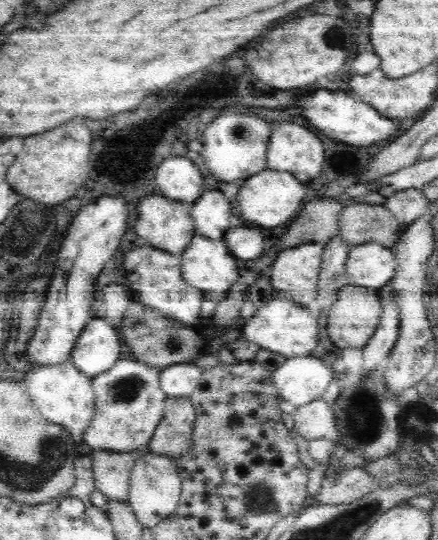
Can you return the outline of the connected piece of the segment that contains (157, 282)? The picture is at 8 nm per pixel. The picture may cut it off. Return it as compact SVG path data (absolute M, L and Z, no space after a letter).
M150 245L135 246L129 252L125 252L123 270L127 274L129 286L137 292L136 298L143 304L156 308L165 317L175 319L191 328L198 327L205 321L201 315L201 301L205 294L183 279L182 255L170 254Z

